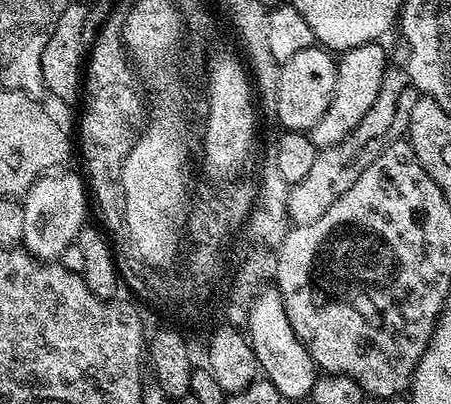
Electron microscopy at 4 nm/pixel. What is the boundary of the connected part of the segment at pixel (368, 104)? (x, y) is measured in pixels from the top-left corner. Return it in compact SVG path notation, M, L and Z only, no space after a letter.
M379 41L368 42L353 50L343 51L339 55L336 67L336 87L334 96L330 100L330 108L318 120L318 124L310 132L311 142L317 148L337 146L345 136L354 132L358 124L362 124L362 116L374 108L374 100L378 100L378 92L382 88L382 80L386 63L384 63L384 50Z

